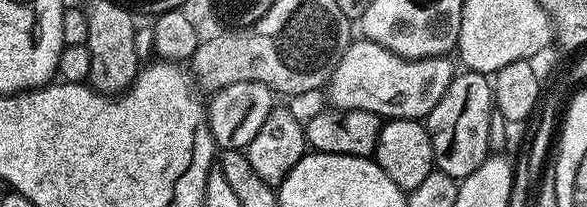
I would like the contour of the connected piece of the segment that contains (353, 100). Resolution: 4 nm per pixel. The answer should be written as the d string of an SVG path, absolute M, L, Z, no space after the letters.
M359 37L351 41L349 48L336 68L330 74L328 91L329 105L336 110L363 110L378 114L382 119L413 118L425 119L426 115L440 104L448 84L453 80L456 67L449 57L441 58L401 58L388 48L367 38Z

